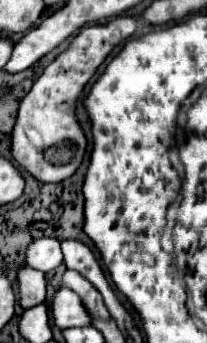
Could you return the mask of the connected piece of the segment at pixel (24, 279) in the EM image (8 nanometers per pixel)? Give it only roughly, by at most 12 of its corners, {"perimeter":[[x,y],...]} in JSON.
{"perimeter":[[19,271],[21,307],[45,301],[47,279],[43,271]]}

